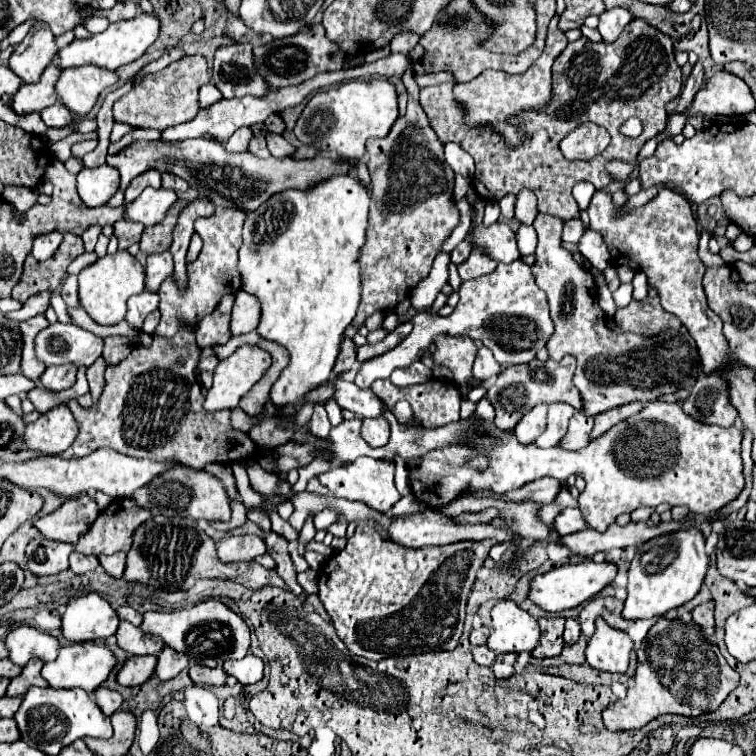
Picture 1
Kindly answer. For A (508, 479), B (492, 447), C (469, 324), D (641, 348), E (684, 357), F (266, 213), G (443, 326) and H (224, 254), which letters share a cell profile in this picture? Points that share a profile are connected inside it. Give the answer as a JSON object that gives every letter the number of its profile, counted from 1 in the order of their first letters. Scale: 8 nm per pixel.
{"A":1,"B":1,"C":2,"D":3,"E":3,"F":4,"G":2,"H":5}

